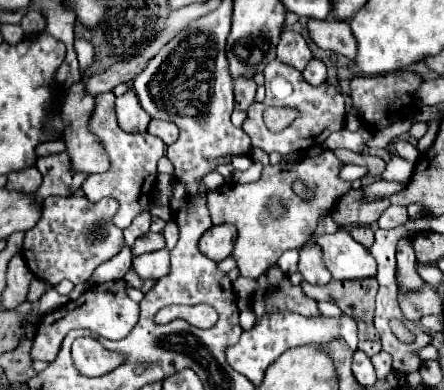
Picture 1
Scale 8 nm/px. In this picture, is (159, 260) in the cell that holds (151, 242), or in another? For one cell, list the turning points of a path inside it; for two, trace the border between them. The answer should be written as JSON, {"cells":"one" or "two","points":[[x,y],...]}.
{"cells":"two","points":[[134,256],[144,255],[145,253],[153,253],[153,251],[160,251],[161,249],[166,248]]}

